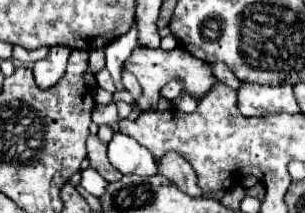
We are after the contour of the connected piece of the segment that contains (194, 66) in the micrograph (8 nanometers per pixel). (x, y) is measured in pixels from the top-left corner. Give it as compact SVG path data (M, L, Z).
M136 46L136 48L132 50L132 54L130 54L130 58L124 62L122 70L132 72L132 74L138 78L138 82L140 82L140 86L142 86L142 90L144 90L142 98L138 100L138 104L140 104L142 108L156 108L160 90L162 90L164 84L170 82L172 78L182 78L182 80L184 80L184 92L186 92L186 94L192 94L192 96L196 96L196 98L202 98L202 96L212 88L212 84L216 84L216 78L212 76L210 66L208 66L206 62L194 58L190 52L186 52L186 50L180 48L180 46L176 46L174 50L162 50L162 48L156 48L156 50L154 50L154 48L146 48L146 46Z

